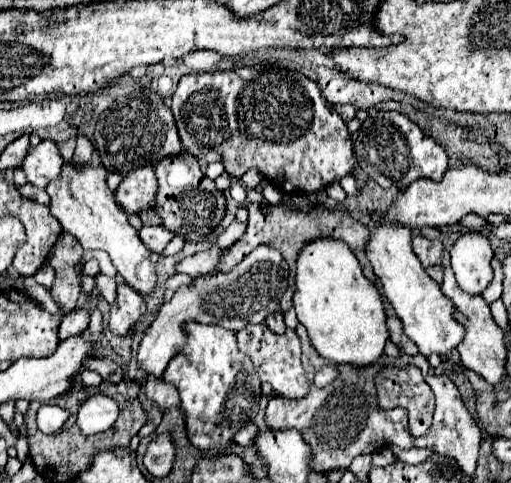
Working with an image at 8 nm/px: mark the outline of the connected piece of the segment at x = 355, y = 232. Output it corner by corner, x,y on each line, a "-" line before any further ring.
281,201
281,203
277,203
277,205
269,205
269,203
267,203
267,205
261,205
261,203
247,203
247,211
249,211
247,231
243,233
243,237
239,237
239,239
223,253
221,263
217,265
217,269
215,269
213,273
217,273
217,271
227,273
227,271
231,271
237,263
241,263
255,247
259,247
259,245
271,245
271,247
277,249
277,251
285,257
285,261
289,263
289,273
287,277
289,289
283,293
283,299
279,301
279,307
277,307
279,313
285,313
287,309
291,309
293,306
292,298
295,291
296,260
297,255
299,255
299,247
305,245
309,239
315,239
315,237
321,237
321,235
331,235
331,237
337,237
337,239
345,241
345,243
351,247
351,251
355,253
355,257
359,259
359,263
361,263
361,267
363,267
363,275
365,275
369,281
373,281
373,283
377,281
377,277
375,277
375,273
373,273
369,261
365,259
365,239
369,237
369,227
363,225
359,219
355,219
349,211
345,211
345,209
329,209
329,207
325,207
325,205
313,205
313,207
309,207
309,209
303,209
303,207
297,207
297,205
289,205
289,203
285,203
285,201

